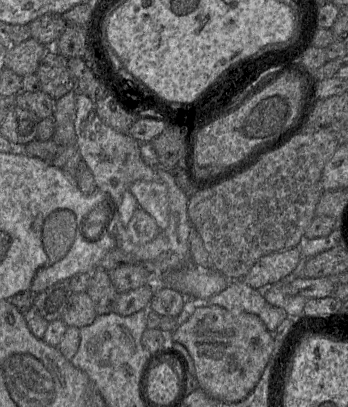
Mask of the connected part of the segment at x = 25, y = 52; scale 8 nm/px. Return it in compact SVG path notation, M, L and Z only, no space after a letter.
M32 37L20 44L10 45L4 68L9 68L20 76L34 74L47 50L48 47Z

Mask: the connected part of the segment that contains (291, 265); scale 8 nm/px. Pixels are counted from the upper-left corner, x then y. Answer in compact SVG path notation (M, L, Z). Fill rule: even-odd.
M299 247L270 253L261 257L243 280L252 288L263 291L290 275L300 259Z

